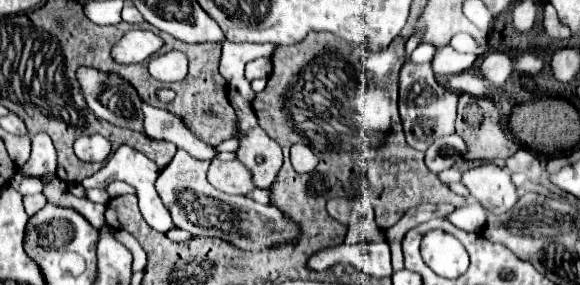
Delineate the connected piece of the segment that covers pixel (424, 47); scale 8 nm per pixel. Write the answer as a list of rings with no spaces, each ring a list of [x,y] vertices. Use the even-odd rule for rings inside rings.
[[[420,43],[420,45],[412,51],[410,59],[412,59],[414,63],[424,63],[424,61],[430,61],[430,59],[434,57],[434,53],[436,53],[436,47],[434,47],[434,45],[430,45],[430,43]]]

